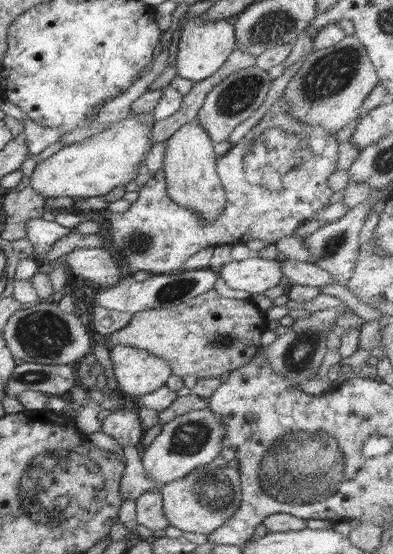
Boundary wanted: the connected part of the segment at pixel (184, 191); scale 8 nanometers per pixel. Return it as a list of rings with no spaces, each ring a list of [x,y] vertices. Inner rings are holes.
[[[197,120],[182,125],[164,141],[166,153],[162,170],[168,197],[184,209],[195,211],[203,221],[214,221],[224,211],[227,195],[217,172],[214,142]]]

